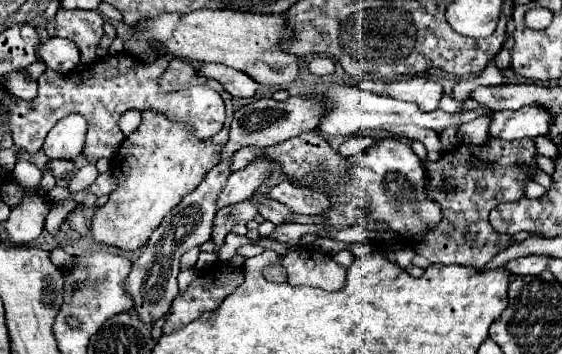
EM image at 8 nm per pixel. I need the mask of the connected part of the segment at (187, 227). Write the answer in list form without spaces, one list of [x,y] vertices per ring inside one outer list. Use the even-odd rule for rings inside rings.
[[[232,158],[220,160],[208,174],[206,178],[198,184],[198,188],[190,194],[186,194],[178,206],[174,206],[160,222],[160,226],[152,232],[148,242],[142,248],[140,258],[132,264],[132,272],[126,280],[126,292],[134,298],[134,308],[142,316],[142,320],[158,320],[164,316],[170,306],[174,296],[178,296],[178,282],[176,276],[180,272],[180,258],[186,250],[204,244],[210,240],[212,234],[212,220],[214,220],[214,198],[218,198],[218,192],[222,190],[222,184],[226,184],[230,176],[230,164]]]

